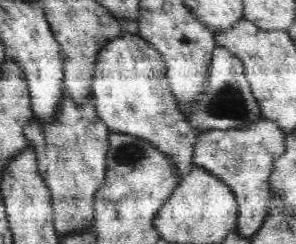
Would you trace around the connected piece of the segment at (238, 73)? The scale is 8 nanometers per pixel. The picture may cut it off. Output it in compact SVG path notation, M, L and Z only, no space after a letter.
M216 46L210 56L208 71L205 87L192 101L180 108L182 117L189 126L197 131L216 128L227 130L228 128L244 127L263 117L258 102L251 92L249 81L245 77L241 59L238 59L225 47Z

